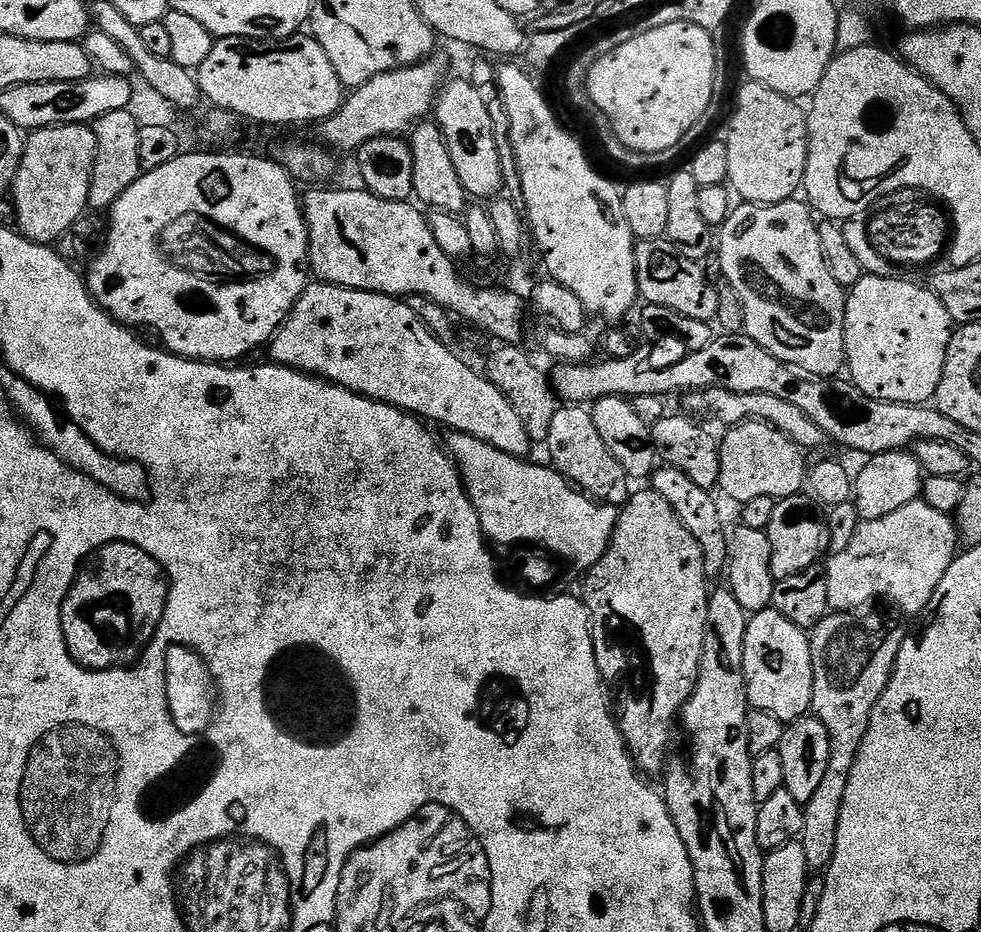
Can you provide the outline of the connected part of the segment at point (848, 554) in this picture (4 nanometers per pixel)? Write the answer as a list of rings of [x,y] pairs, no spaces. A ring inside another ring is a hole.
[[[922,498],[902,506],[902,510],[894,510],[894,514],[886,514],[886,518],[863,521],[854,530],[850,546],[827,557],[826,591],[830,593],[829,609],[838,612],[856,612],[867,609],[864,607],[874,603],[875,600],[889,600],[894,607],[919,617],[927,609],[930,598],[934,598],[938,582],[946,578],[946,570],[950,570],[950,566],[956,560],[958,555],[956,544],[958,545],[958,533],[955,519],[942,510],[934,510],[934,506],[930,506]]]

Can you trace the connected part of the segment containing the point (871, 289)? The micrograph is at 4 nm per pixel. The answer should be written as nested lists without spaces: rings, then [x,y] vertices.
[[[865,275],[847,293],[844,301],[844,359],[846,361],[846,372],[851,383],[855,384],[862,394],[866,394],[875,400],[885,400],[886,402],[898,402],[899,404],[928,404],[935,397],[938,390],[938,382],[942,378],[942,370],[946,366],[946,350],[952,341],[954,325],[946,306],[935,296],[931,287],[920,284],[911,284],[905,278],[893,278],[891,276],[870,276]]]

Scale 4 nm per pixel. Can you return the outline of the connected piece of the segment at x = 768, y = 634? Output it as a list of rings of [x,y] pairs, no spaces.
[[[766,608],[749,619],[744,643],[744,681],[748,703],[757,712],[774,714],[785,726],[807,717],[812,710],[814,666],[812,641],[805,629],[794,626],[775,608]]]

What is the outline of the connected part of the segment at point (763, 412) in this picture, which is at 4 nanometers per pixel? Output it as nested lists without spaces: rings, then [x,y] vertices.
[[[710,388],[702,392],[689,392],[683,400],[689,413],[704,412],[709,408],[724,426],[744,424],[747,420],[762,420],[765,424],[782,430],[782,434],[786,434],[802,450],[820,448],[829,443],[825,432],[811,418],[806,418],[806,413],[799,406],[793,406],[782,398],[774,398],[774,394],[738,394],[721,388]]]

